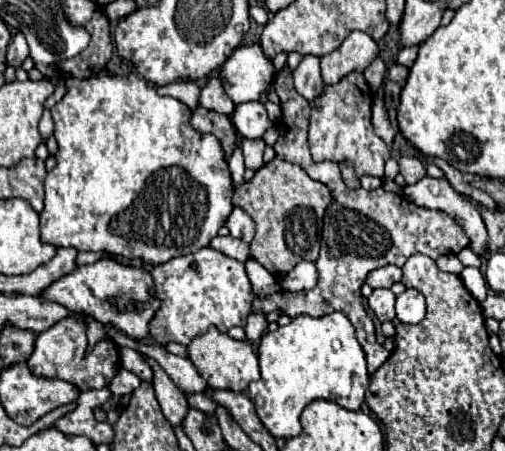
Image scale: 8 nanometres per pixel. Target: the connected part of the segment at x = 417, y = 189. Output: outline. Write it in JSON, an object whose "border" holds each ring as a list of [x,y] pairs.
{"border":[[[424,177],[416,185],[410,185],[406,189],[406,197],[412,199],[418,207],[438,209],[454,217],[468,233],[470,247],[478,255],[482,255],[488,249],[488,233],[486,233],[486,227],[482,223],[476,203],[460,195],[446,177],[442,179]]]}

